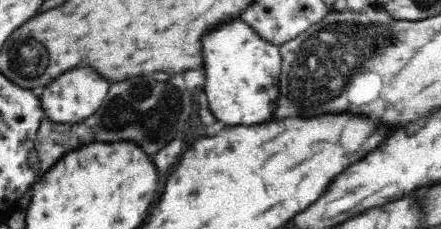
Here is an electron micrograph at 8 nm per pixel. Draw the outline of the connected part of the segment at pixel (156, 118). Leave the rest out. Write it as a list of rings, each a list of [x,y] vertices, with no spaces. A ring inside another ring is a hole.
[[[173,74],[173,77],[166,82],[156,81],[150,75],[132,77],[112,85],[109,93],[110,99],[104,101],[101,109],[78,125],[52,123],[46,116],[43,117],[34,141],[42,174],[64,156],[66,149],[70,149],[72,145],[80,147],[84,141],[94,139],[136,141],[138,145],[142,145],[146,153],[158,153],[158,149],[162,150],[162,147],[166,147],[172,139],[176,139],[178,133],[184,131],[186,121],[190,119],[194,107],[190,89],[179,74]]]

